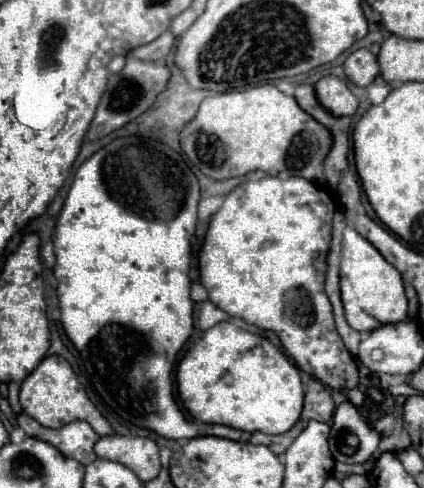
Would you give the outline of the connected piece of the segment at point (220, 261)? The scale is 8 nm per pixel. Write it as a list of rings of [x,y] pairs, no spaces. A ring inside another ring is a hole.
[[[265,176],[255,182],[245,182],[231,190],[223,206],[213,214],[199,250],[199,274],[201,284],[209,292],[209,300],[217,308],[247,324],[275,332],[287,354],[303,372],[331,388],[351,390],[359,384],[357,362],[335,330],[331,302],[323,290],[335,208],[335,200],[327,188],[299,176],[287,180]]]

